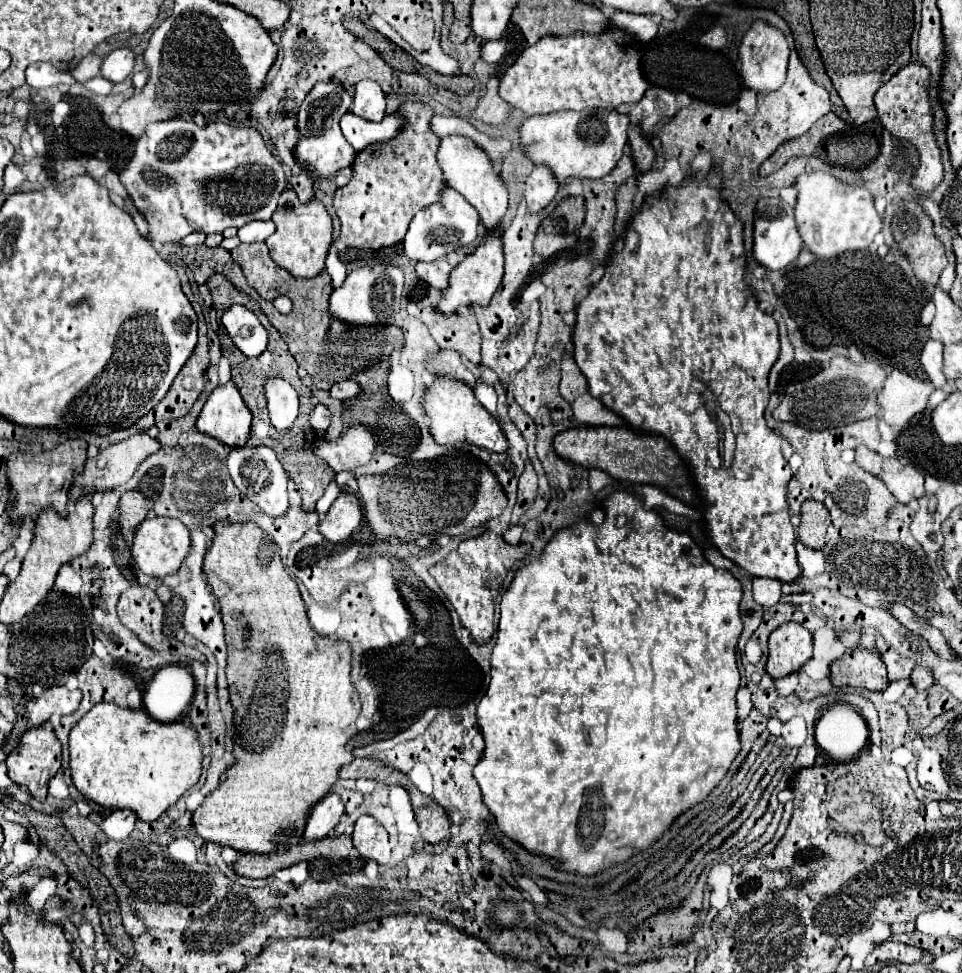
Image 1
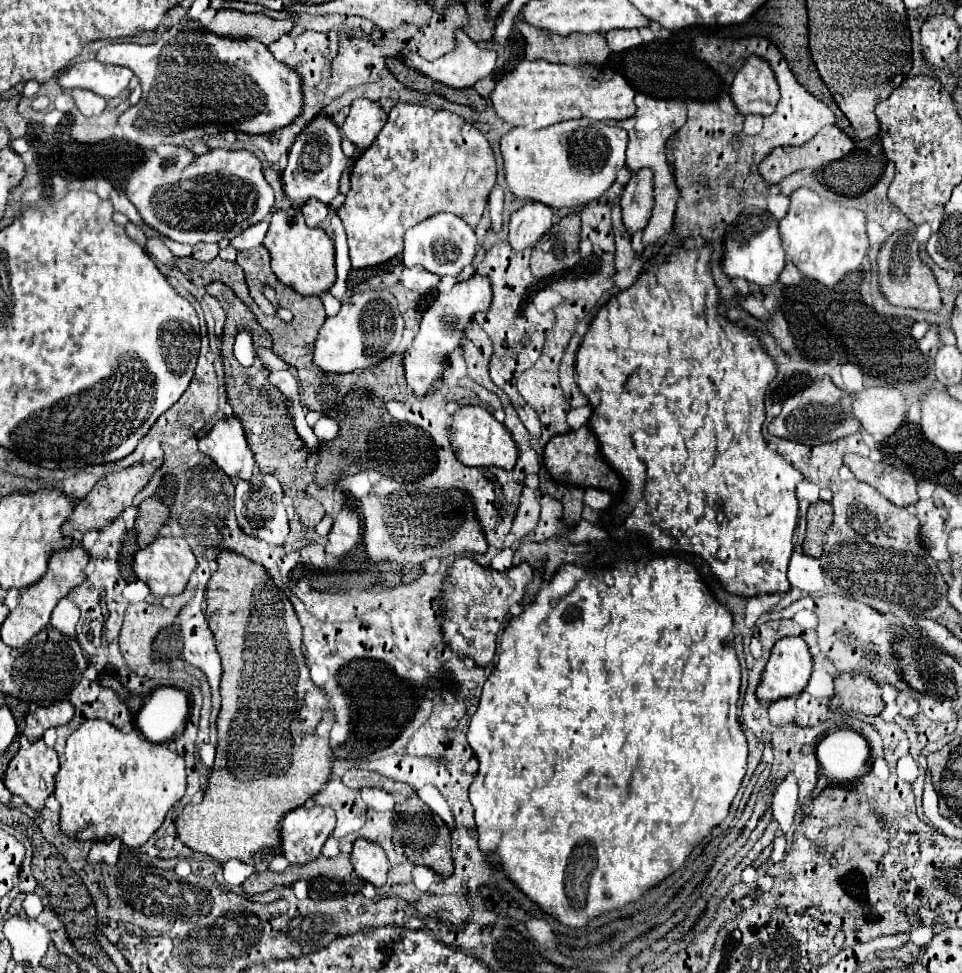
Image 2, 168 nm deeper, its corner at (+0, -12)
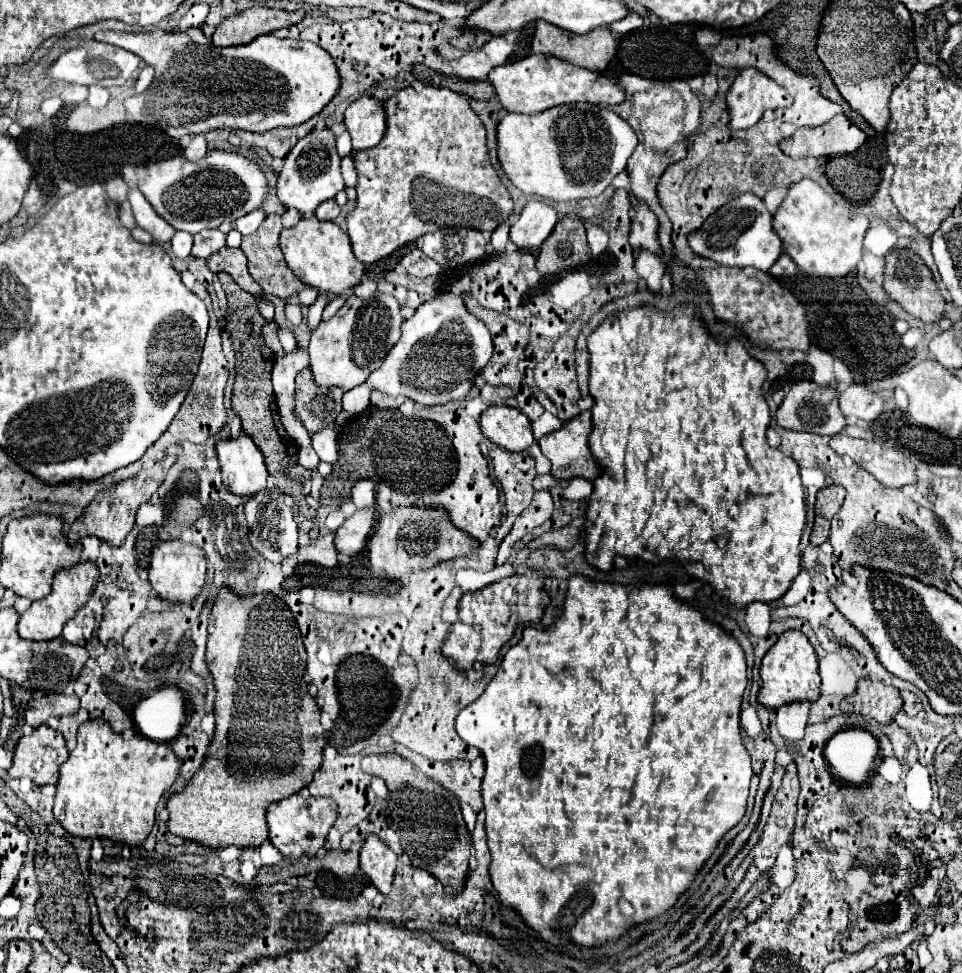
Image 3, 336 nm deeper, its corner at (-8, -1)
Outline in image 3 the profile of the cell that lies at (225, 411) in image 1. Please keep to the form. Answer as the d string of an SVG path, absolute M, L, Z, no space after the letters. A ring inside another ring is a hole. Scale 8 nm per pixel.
M246 434L238 440L218 442L216 452L222 468L222 482L232 494L252 498L266 490L268 472L262 452Z

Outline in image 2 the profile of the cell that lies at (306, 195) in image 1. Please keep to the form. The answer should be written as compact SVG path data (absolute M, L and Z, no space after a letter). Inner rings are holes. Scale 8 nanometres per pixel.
M308 199L300 211L302 211L302 215L310 227L318 227L320 221L324 221L324 217L328 215L328 205L324 205L316 199Z

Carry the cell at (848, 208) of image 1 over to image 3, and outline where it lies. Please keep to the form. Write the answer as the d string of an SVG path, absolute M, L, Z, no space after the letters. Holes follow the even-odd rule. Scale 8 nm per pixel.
M802 178L790 186L784 202L774 212L772 228L782 240L784 252L802 272L820 278L840 278L850 274L862 258L862 240L868 230L868 218L840 206L814 180Z

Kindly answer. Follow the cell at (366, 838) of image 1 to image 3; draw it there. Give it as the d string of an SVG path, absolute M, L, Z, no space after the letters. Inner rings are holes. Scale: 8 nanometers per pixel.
M374 834L366 836L360 850L360 870L370 878L380 894L388 894L396 870L396 854Z

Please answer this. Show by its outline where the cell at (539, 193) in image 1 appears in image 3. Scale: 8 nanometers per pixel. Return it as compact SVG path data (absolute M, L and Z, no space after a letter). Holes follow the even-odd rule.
M528 202L520 214L520 220L510 228L510 240L522 250L538 248L554 230L558 222L556 214L556 208L546 202Z

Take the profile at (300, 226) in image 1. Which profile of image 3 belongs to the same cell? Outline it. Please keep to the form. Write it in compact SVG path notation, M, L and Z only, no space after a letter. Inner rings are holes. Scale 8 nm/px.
M302 218L294 228L282 230L280 246L288 268L306 284L320 292L332 292L340 296L344 290L354 288L362 282L364 264L352 254L348 234L334 222L320 222L318 218Z

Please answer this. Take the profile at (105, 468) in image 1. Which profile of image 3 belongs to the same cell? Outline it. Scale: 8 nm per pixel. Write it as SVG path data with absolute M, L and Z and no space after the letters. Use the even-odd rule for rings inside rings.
M140 472L138 476L118 484L116 488L112 490L104 490L100 492L92 502L90 506L84 510L84 516L78 518L72 526L70 526L70 534L68 534L68 544L76 546L80 542L80 538L84 536L96 536L100 540L106 540L110 542L112 546L122 546L128 532L132 530L134 522L136 522L136 510L140 508L140 504L148 502L152 498L152 494L158 490L158 486L162 484L162 480L158 482L158 476L152 476L152 474L144 474Z

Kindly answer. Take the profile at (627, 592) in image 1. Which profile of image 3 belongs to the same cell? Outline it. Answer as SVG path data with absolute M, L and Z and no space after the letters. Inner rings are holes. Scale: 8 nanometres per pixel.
M580 574L572 576L562 616L558 616L546 632L526 628L522 640L506 652L484 694L456 716L456 732L460 738L478 748L486 760L486 776L482 778L486 812L484 830L492 854L490 880L498 900L506 908L516 910L528 928L556 948L598 948L622 938L632 926L650 922L668 912L690 888L694 876L714 854L726 832L746 814L752 768L740 730L740 702L744 688L746 660L738 640L720 626L704 620L700 612L682 600L674 598L672 588L620 586L590 582ZM620 899L624 900L622 905L619 905Z

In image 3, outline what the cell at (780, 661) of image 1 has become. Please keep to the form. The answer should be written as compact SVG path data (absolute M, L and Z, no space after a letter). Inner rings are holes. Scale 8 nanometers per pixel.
M788 630L778 638L778 642L762 658L760 676L762 686L758 692L758 702L770 710L778 710L780 706L792 702L814 702L820 696L818 658L800 630Z

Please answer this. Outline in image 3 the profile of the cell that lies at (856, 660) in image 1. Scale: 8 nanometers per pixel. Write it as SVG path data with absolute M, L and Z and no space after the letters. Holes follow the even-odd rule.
M862 678L856 694L844 700L840 708L842 712L856 712L880 724L888 724L900 712L902 698L894 686L888 686L884 682L872 682L870 678Z

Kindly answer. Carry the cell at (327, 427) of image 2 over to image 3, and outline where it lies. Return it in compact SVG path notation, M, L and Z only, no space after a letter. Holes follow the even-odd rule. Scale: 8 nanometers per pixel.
M460 296L426 302L426 316L404 320L400 332L400 340L388 350L382 366L374 370L362 386L344 394L344 410L350 414L360 414L370 404L372 390L388 396L406 396L422 406L460 400L468 396L474 378L490 362L494 350L488 328L466 310Z

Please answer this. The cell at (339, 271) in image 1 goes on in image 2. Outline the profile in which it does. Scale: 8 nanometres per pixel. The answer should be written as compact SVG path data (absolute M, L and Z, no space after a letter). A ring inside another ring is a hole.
M326 291L322 295L322 301L324 301L324 307L326 307L326 315L334 315L342 305L342 301L338 297L334 297L330 291Z

